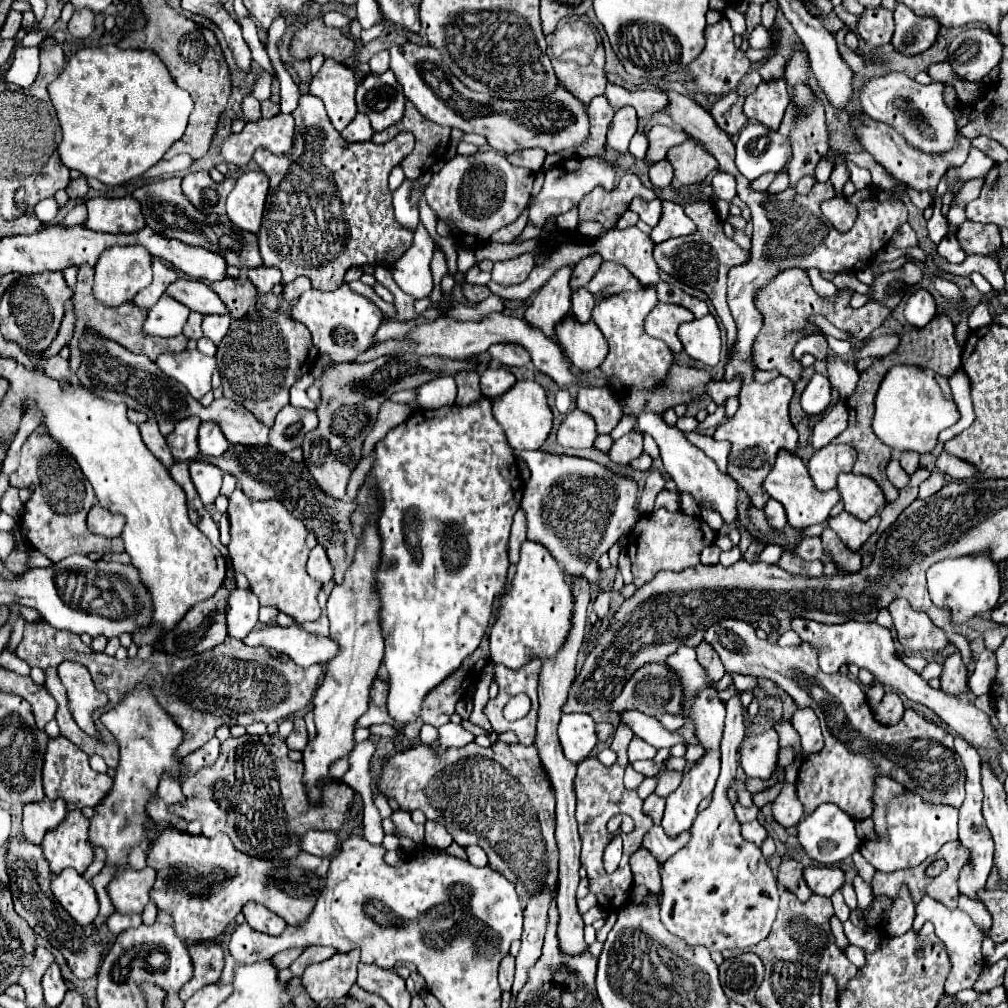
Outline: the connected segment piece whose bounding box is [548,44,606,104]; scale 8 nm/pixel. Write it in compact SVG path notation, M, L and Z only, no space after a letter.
M598 44L596 52L592 54L592 64L578 66L578 64L566 64L554 58L552 50L548 48L548 56L552 60L556 76L562 80L562 84L572 92L578 100L584 104L590 104L590 100L598 94L604 94L606 78L604 78L604 48Z

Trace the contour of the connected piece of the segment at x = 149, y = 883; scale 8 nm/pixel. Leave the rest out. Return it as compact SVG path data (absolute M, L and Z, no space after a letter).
M126 868L122 874L116 874L110 884L106 886L106 892L114 904L114 908L122 914L140 914L144 906L150 900L150 890L156 880L154 868L142 868L132 870Z

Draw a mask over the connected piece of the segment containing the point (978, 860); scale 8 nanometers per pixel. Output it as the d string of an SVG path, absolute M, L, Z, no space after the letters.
M960 736L954 738L954 752L962 758L964 770L966 770L966 798L960 806L960 834L958 834L958 842L970 850L970 862L960 870L960 892L964 892L970 898L976 898L976 892L980 888L984 888L986 878L994 866L992 856L994 856L994 842L992 836L984 824L982 818L982 786L980 786L980 754Z

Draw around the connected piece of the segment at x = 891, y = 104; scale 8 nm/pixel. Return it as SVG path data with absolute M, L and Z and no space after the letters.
M888 72L884 76L866 80L860 88L858 100L862 112L902 132L910 146L924 152L948 152L956 146L956 118L954 112L944 104L944 86L940 82L922 86L904 72Z

